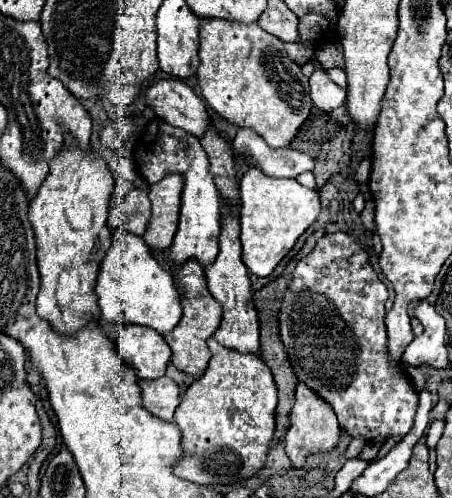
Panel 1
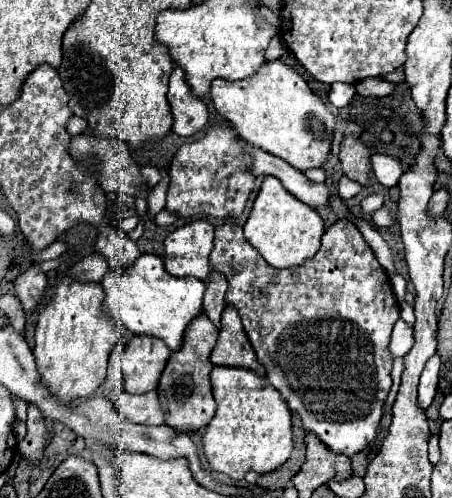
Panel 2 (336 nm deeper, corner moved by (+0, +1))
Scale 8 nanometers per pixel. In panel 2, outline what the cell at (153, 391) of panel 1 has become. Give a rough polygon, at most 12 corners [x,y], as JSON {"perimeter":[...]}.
{"perimeter":[[120,391],[114,405],[128,421],[162,425],[158,391]]}

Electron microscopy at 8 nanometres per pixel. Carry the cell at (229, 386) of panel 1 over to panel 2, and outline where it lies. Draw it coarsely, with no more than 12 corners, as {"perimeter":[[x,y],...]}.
{"perimeter":[[214,365],[210,471],[240,481],[292,451],[290,409],[256,373]]}

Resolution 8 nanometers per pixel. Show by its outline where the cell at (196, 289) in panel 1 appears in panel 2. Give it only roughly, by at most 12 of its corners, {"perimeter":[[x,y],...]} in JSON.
{"perimeter":[[200,313],[158,389],[166,425],[206,427],[216,403],[210,351],[218,329]]}

